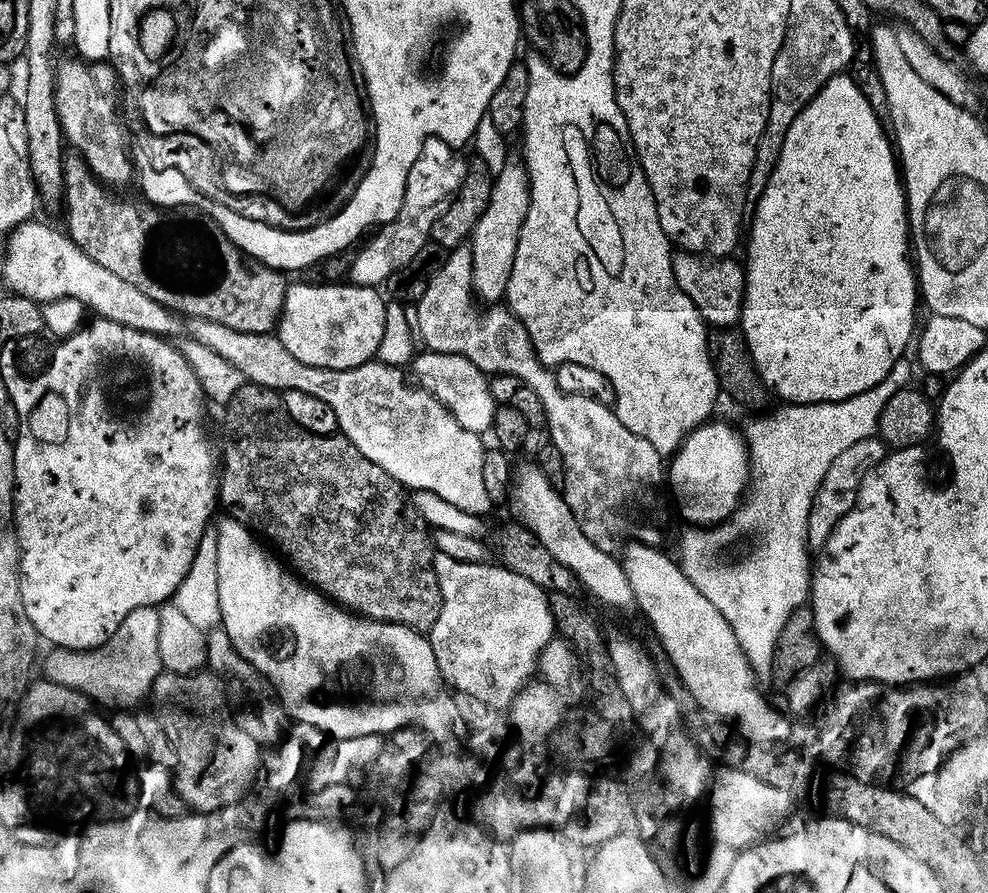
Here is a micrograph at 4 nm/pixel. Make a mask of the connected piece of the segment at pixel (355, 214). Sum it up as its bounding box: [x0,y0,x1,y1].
[207,162,412,274]

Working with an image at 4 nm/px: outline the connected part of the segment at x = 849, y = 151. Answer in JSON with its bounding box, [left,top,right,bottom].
[738,74,918,404]

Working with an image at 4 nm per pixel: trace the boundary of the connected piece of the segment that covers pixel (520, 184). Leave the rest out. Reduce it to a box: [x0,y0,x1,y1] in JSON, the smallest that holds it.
[472,162,528,306]

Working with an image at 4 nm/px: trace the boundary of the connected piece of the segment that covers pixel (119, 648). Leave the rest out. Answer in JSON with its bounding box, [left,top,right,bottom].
[43,607,162,710]

